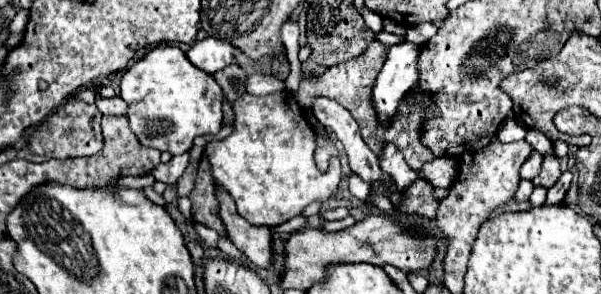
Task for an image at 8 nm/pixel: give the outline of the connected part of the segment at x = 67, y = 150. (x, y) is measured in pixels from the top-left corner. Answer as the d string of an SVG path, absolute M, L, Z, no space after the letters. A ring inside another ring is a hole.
M80 88L76 90L70 98L66 98L66 102L46 120L46 122L54 122L54 136L40 136L34 142L30 142L30 146L26 150L18 150L16 158L26 158L30 162L44 162L54 158L70 158L70 156L94 156L102 150L104 146L104 138L102 138L102 130L100 130L100 110L94 104L94 96L96 92L92 88Z

